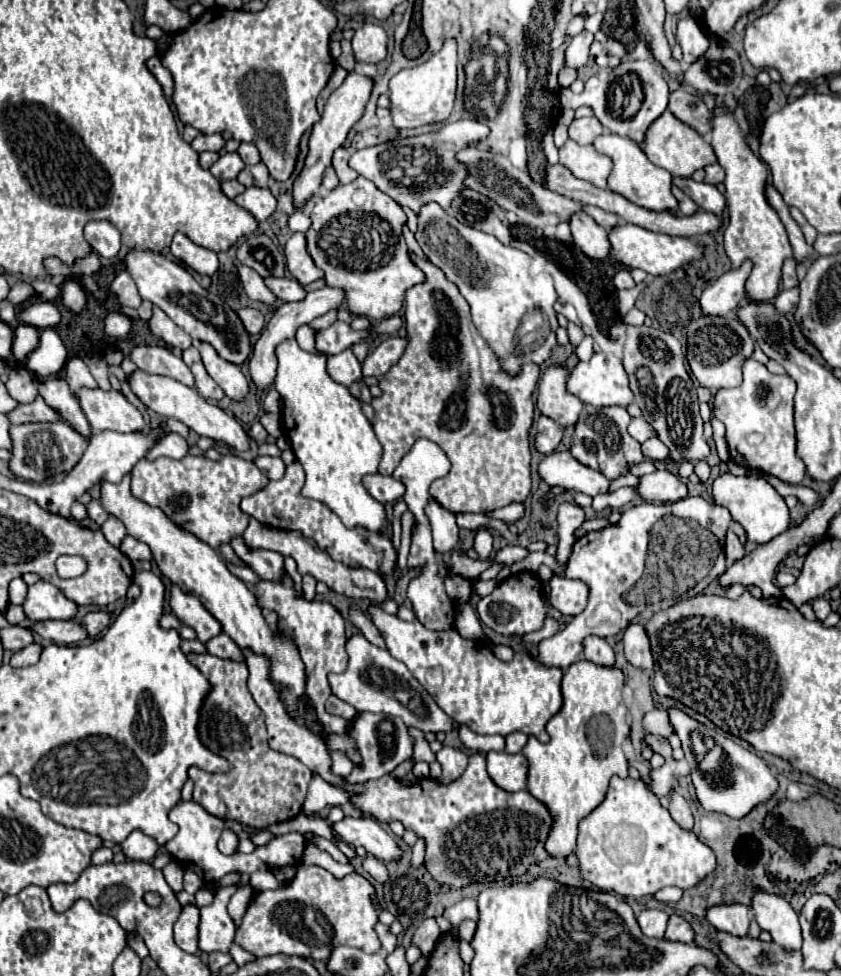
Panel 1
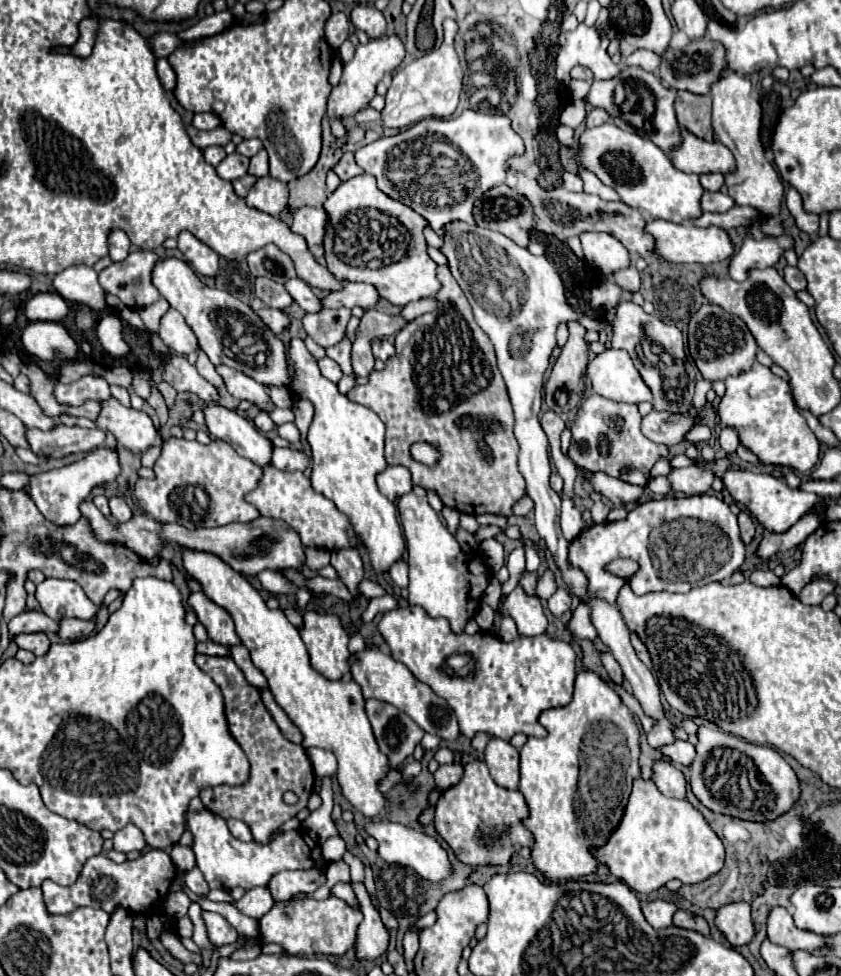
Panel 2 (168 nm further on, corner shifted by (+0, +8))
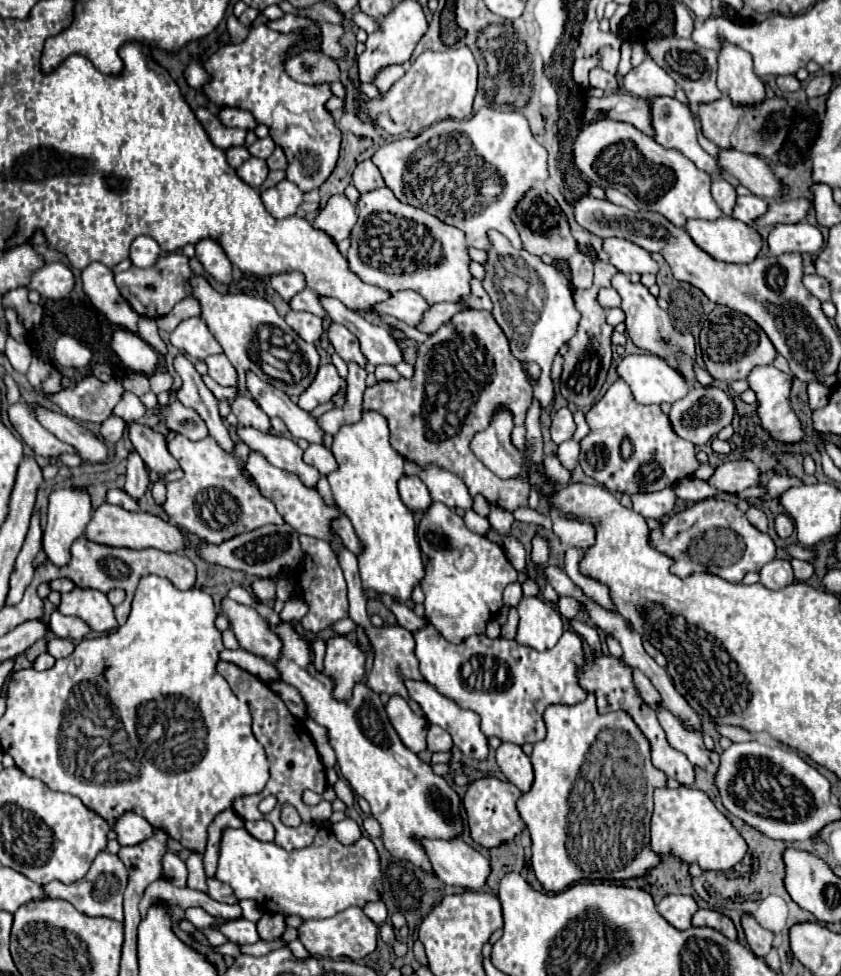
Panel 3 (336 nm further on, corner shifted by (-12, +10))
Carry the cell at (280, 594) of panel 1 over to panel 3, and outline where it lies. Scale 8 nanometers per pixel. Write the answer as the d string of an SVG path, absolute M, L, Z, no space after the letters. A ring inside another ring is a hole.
M334 635L326 641L324 673L336 679L336 697L346 699L356 681L364 677L366 655L344 635Z

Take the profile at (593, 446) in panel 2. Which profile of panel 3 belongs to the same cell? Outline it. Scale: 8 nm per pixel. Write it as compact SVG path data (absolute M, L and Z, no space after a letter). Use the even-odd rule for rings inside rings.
M622 379L612 383L604 397L586 413L586 423L590 425L590 433L580 441L580 465L588 477L610 491L660 491L692 475L698 467L694 445L672 431L668 417L658 405L636 403ZM624 439L632 443L632 455L628 459L620 453Z

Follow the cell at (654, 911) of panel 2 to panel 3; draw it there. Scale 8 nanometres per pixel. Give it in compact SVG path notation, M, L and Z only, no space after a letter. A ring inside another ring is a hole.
M668 895L658 905L658 913L676 929L688 929L692 915L698 911L698 905L688 895Z

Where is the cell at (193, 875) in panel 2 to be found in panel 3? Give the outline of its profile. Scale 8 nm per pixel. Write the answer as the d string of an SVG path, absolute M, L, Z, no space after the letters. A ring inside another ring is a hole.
M214 877L206 879L206 883L208 883L208 895L212 899L222 901L222 903L238 903L238 899L232 893L232 887L228 887L226 883L222 883L222 881L214 879Z

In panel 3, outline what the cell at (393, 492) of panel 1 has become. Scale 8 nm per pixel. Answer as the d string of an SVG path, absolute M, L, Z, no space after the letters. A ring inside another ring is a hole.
M402 475L398 481L398 491L404 505L412 511L424 511L432 503L432 497L424 481L416 475Z

